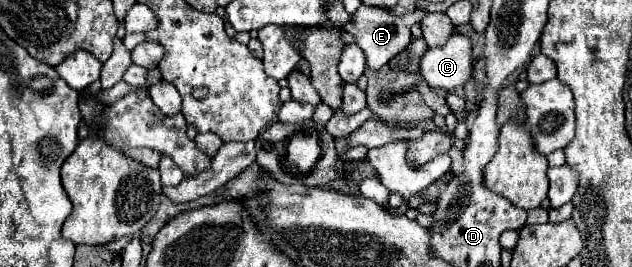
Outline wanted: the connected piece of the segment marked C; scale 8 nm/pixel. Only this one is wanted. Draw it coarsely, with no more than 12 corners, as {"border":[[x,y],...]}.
{"border":[[453,34],[421,58],[421,78],[443,90],[471,78],[471,40]]}

